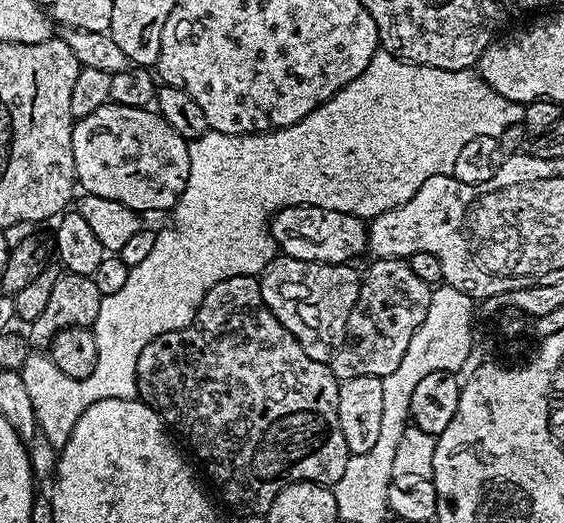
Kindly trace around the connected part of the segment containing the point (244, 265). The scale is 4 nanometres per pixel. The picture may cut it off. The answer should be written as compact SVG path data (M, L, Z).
M378 50L374 54L374 58L370 58L370 66L366 66L366 70L362 70L362 74L358 74L358 78L354 78L354 82L350 82L345 88L338 90L338 94L330 97L325 104L318 105L310 114L306 114L306 118L294 122L294 126L276 128L272 132L255 132L249 136L222 134L211 130L204 132L198 139L191 141L188 145L190 156L189 178L186 180L185 189L182 190L175 207L171 209L172 228L159 229L156 232L154 246L150 249L149 256L144 261L138 262L138 266L129 268L126 282L117 292L103 297L100 301L98 318L91 327L98 342L98 362L94 366L90 378L70 378L66 374L62 374L62 370L58 370L58 366L54 366L51 359L43 351L32 350L25 356L18 371L22 378L22 386L26 386L26 390L30 393L30 403L34 406L39 435L41 437L45 436L53 444L53 449L59 450L70 438L78 418L82 418L84 411L94 402L102 402L106 398L137 399L136 367L138 366L138 354L142 354L142 350L146 350L146 346L150 346L150 342L154 342L154 338L186 327L194 318L196 311L200 309L202 298L206 298L208 291L214 286L218 286L218 282L226 282L226 278L234 278L235 276L259 277L260 273L264 271L264 267L277 256L278 249L270 227L270 217L274 213L281 212L283 208L305 204L306 206L318 206L326 210L338 210L342 214L354 214L361 218L381 216L386 214L386 210L394 210L398 206L410 202L410 198L414 198L414 194L418 194L418 189L421 188L422 182L426 182L426 178L451 176L454 170L454 162L458 158L462 146L466 146L466 142L483 136L497 137L502 134L502 130L509 129L514 123L523 122L524 105L518 102L510 102L510 98L502 98L502 94L498 94L498 90L491 88L480 77L479 71L454 70L451 72L450 70L438 70L434 66L411 64L392 56L386 51Z

